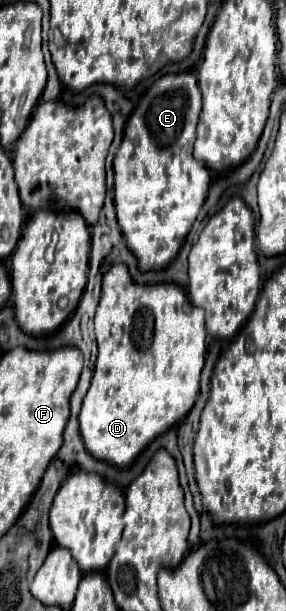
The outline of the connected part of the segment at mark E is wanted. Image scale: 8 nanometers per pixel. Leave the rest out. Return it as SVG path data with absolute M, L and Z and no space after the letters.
M193 72L165 74L161 76L141 98L139 106L131 114L125 126L125 136L113 162L115 170L115 210L117 222L121 226L123 238L129 242L129 250L139 260L141 270L159 270L165 268L179 252L185 242L187 232L191 230L211 184L211 172L205 162L197 162L193 156L195 128L201 112L201 92L197 86L197 76Z

